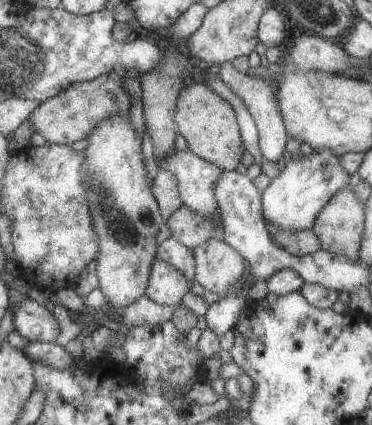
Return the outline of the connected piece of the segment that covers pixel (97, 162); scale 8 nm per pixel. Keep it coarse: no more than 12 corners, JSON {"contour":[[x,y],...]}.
{"contour":[[128,116],[85,138],[98,288],[145,293],[165,222]]}

